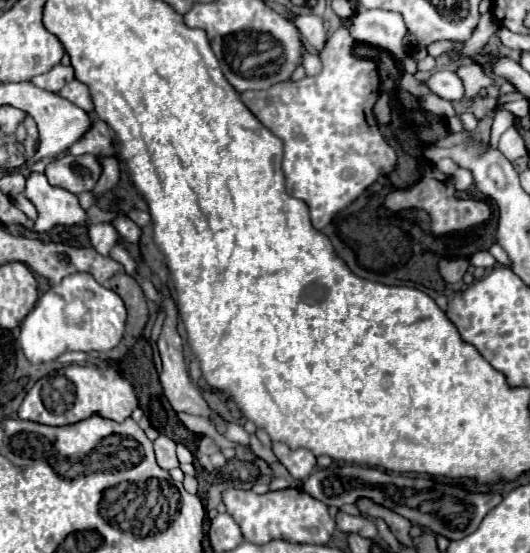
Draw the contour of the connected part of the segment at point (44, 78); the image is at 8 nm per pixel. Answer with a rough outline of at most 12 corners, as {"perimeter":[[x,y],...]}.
{"perimeter":[[57,64],[53,70],[33,76],[37,88],[59,92],[73,80],[73,68]]}

